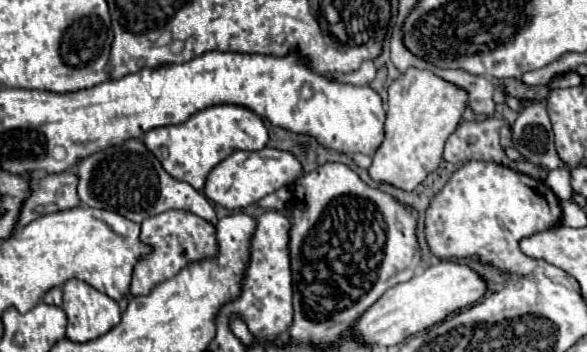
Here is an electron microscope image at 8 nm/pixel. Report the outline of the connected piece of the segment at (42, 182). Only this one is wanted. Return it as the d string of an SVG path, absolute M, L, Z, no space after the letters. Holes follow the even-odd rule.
M74 172L32 178L30 188L32 188L32 194L22 204L22 210L20 210L20 216L16 222L16 230L30 224L32 220L36 220L42 214L68 210L68 208L76 208L82 204L78 198L78 192L76 192L78 176ZM38 206L42 206L40 212L36 212Z

